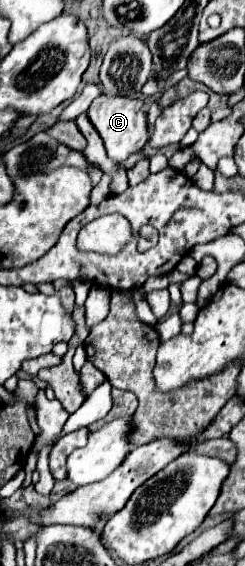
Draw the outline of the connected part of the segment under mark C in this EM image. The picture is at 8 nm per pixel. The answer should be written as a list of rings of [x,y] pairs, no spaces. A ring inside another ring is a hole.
[[[100,95],[92,101],[88,109],[88,119],[98,131],[98,135],[104,141],[106,153],[110,159],[124,163],[132,153],[140,151],[144,143],[148,141],[148,125],[146,125],[146,113],[142,111],[144,101],[142,99],[128,99],[128,97],[110,97]]]

